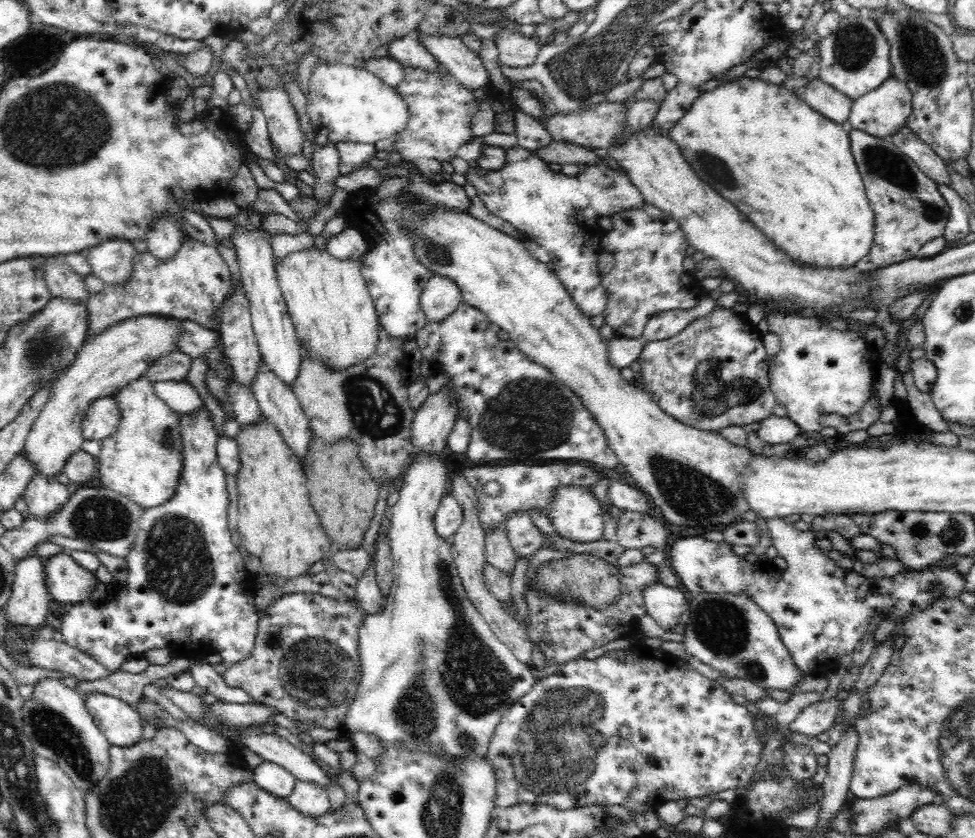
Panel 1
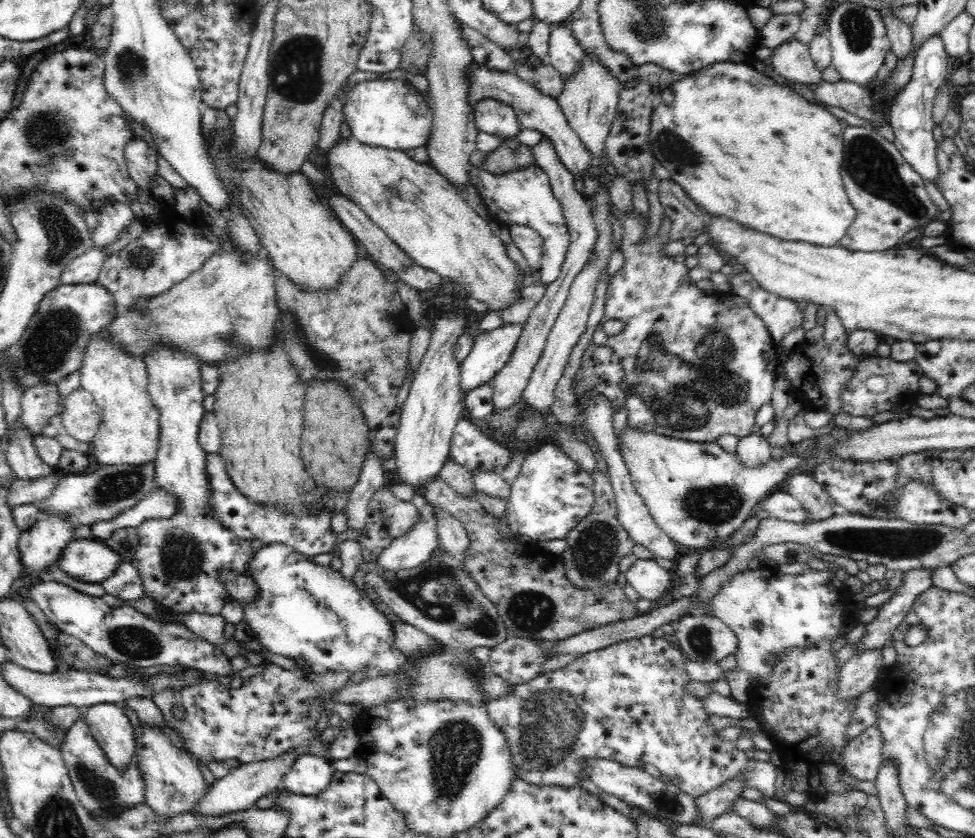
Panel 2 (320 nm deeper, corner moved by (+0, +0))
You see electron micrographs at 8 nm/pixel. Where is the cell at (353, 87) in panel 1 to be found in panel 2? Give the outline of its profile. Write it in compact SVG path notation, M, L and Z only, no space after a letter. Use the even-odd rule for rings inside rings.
M404 80L356 84L347 92L344 116L356 140L382 149L408 151L425 146L432 134L432 113L426 99Z

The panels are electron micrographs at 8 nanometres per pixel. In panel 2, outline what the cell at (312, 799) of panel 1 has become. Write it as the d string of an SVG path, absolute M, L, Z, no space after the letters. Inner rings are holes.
M310 753L300 754L283 777L282 788L291 794L313 796L326 790L334 772L328 759Z

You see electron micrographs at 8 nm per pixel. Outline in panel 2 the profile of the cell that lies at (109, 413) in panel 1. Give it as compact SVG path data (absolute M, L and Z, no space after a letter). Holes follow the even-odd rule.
M80 386L64 396L60 406L64 407L59 416L67 433L78 442L90 444L101 420L101 410L94 397Z

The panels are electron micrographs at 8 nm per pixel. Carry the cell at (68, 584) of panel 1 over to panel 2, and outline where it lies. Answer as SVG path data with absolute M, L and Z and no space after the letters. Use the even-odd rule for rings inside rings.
M76 538L63 548L58 568L80 582L98 584L108 580L122 562L124 558L103 538Z

